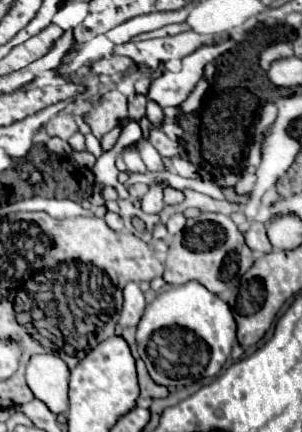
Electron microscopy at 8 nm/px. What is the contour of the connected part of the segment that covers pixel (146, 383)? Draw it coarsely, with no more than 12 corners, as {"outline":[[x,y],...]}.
{"outline":[[140,357],[138,363],[138,381],[140,397],[158,399],[166,397],[168,389],[156,385],[148,377],[148,369]]}

